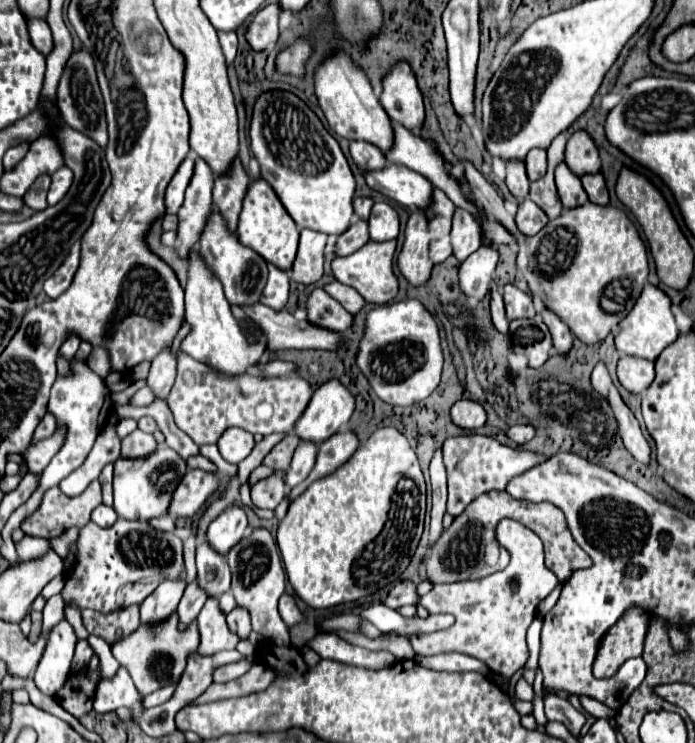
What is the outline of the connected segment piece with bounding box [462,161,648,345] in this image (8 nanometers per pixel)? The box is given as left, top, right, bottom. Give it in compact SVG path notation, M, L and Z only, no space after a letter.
M462 161L462 165L478 205L516 239L516 265L530 293L538 297L546 309L556 313L582 343L594 345L606 339L612 327L632 311L648 277L646 247L626 211L586 203L576 209L564 209L562 215L550 221L540 233L526 237L518 231L514 217L504 209L504 201L494 185L476 171L472 163Z

